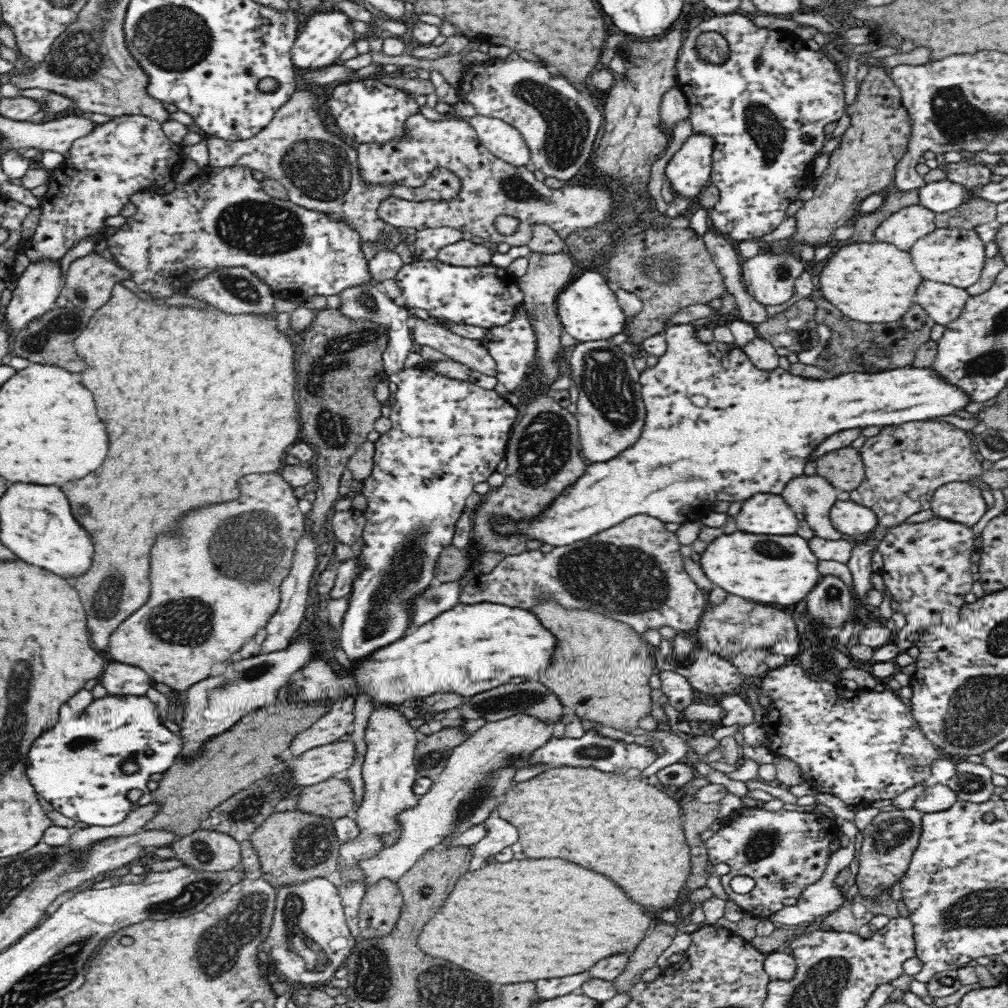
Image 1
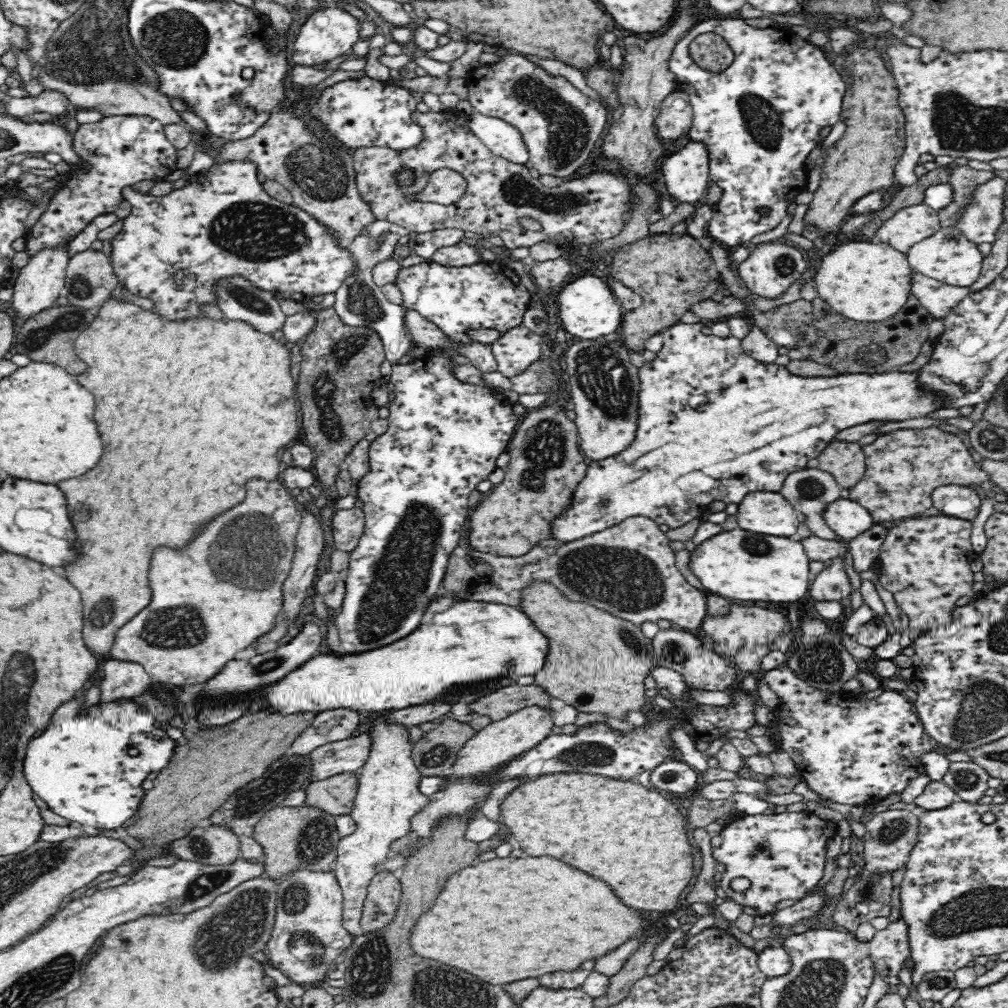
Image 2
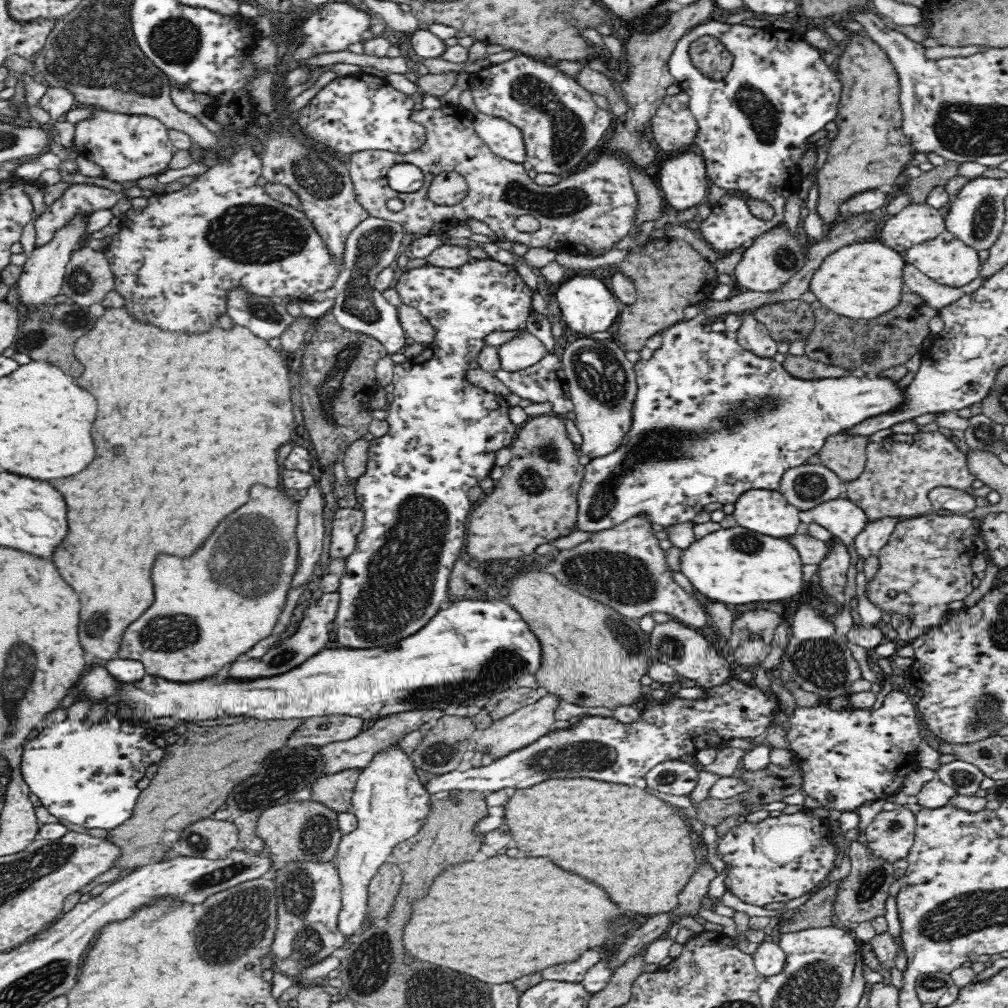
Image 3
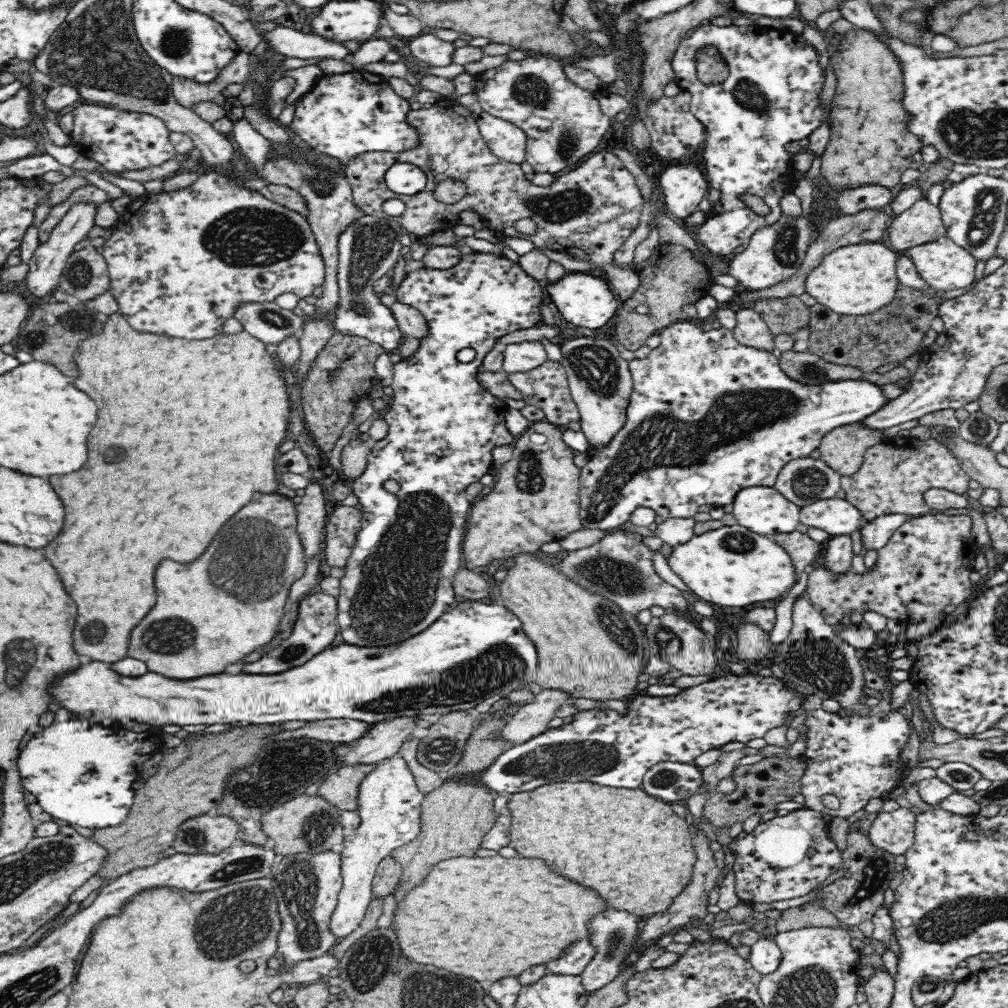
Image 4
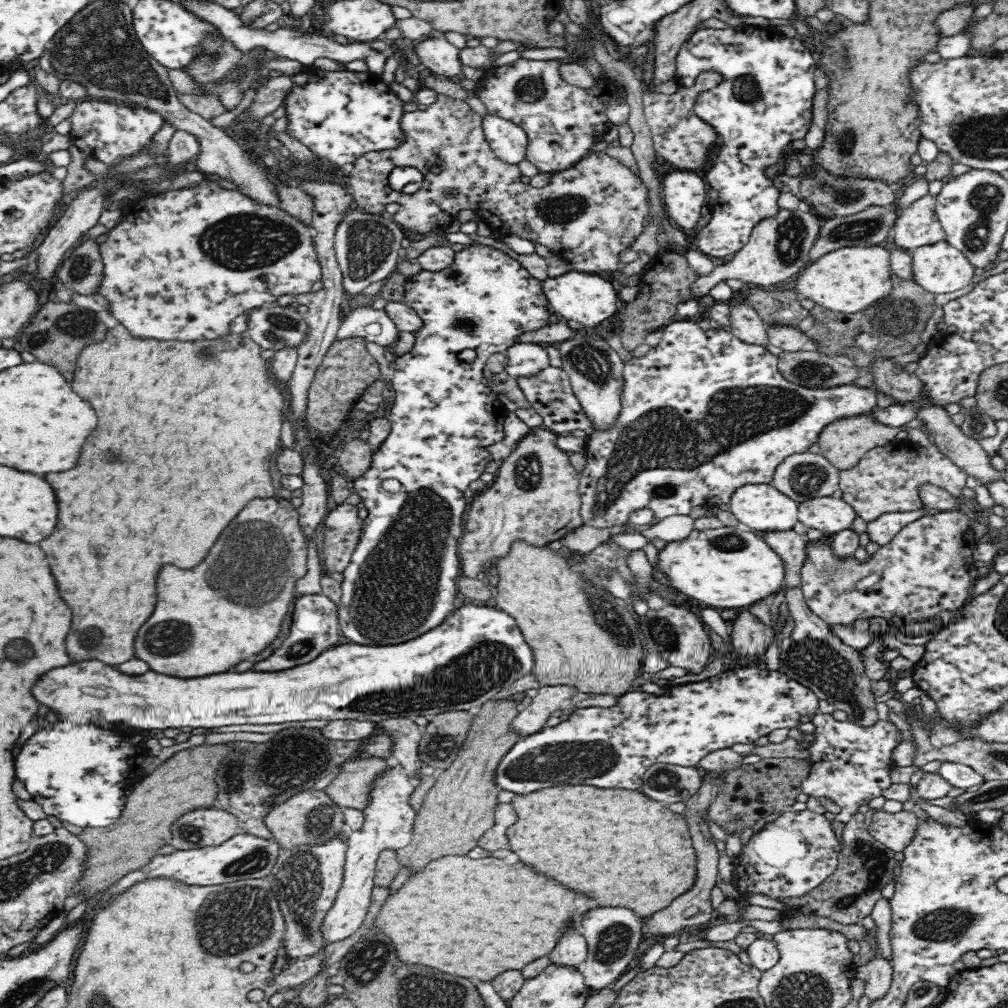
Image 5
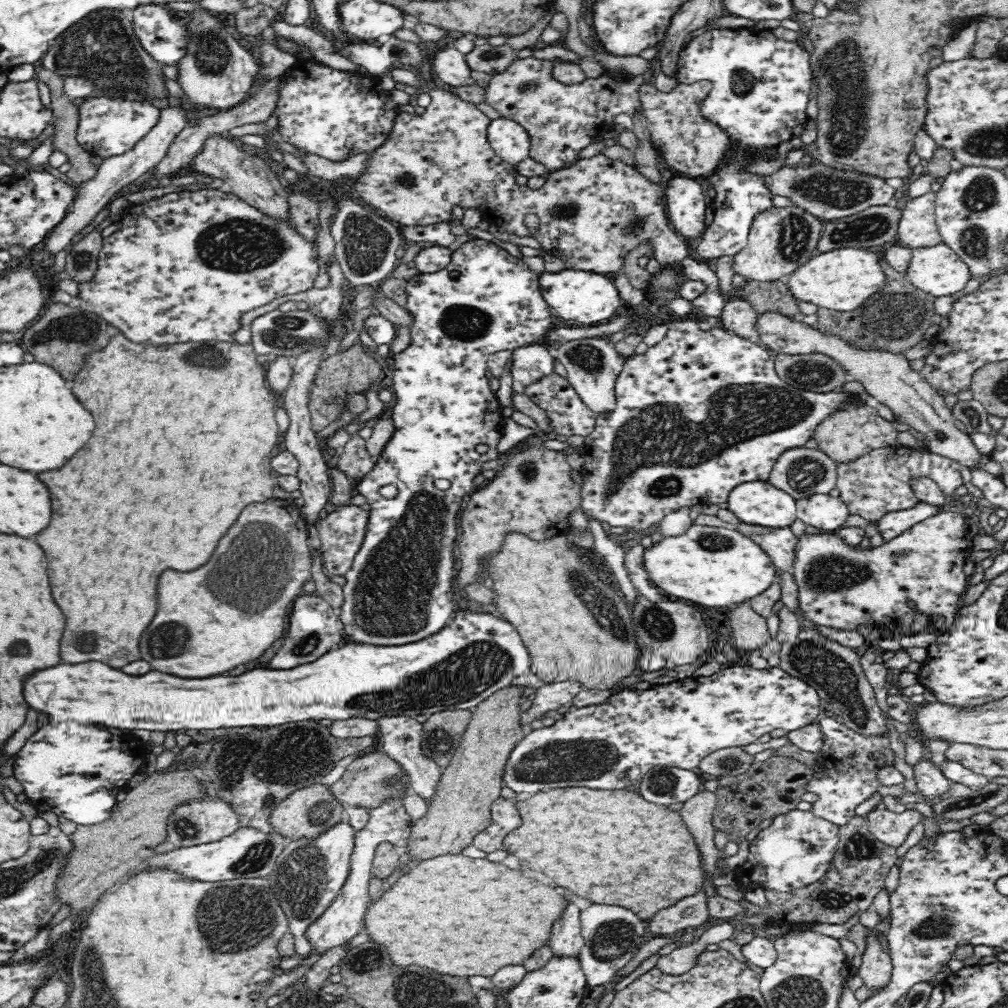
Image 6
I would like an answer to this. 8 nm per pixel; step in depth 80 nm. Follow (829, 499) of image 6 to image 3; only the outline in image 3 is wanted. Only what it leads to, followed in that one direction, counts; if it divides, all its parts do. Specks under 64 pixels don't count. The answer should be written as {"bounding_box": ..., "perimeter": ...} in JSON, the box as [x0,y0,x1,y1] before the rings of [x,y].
{"bounding_box":[799,497,870,546],"perimeter":[[[839,497],[810,510],[800,510],[799,519],[806,525],[825,528],[846,546],[852,544],[870,522],[859,506]]]}

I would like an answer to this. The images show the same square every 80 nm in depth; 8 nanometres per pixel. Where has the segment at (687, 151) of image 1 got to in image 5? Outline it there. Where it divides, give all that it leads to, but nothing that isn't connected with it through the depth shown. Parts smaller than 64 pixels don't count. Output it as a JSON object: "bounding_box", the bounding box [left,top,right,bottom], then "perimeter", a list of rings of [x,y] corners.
{"bounding_box":[663,171,706,231],"perimeter":[[[694,171],[668,173],[663,178],[663,204],[666,218],[679,230],[698,231],[697,224],[702,216],[701,208],[705,205],[706,184]]]}

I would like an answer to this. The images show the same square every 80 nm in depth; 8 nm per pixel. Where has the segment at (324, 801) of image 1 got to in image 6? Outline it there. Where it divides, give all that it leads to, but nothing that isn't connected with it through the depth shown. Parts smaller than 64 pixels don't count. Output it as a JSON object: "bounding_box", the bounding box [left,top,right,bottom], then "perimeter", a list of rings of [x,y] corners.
{"bounding_box":[329,752,410,808],"perimeter":[[[385,752],[363,754],[347,766],[342,777],[329,788],[336,799],[345,806],[378,808],[390,800],[402,800],[410,791],[409,779],[403,776],[403,768]]]}

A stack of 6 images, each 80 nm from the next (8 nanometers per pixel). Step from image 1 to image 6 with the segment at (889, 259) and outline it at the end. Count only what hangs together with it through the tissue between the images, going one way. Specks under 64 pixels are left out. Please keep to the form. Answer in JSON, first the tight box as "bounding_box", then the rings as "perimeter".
{"bounding_box":[785,247,886,312],"perimeter":[[[844,247],[830,252],[817,252],[785,278],[788,292],[797,302],[812,302],[818,307],[840,312],[854,310],[884,286],[886,275],[878,263],[878,253],[884,253],[883,249]]]}

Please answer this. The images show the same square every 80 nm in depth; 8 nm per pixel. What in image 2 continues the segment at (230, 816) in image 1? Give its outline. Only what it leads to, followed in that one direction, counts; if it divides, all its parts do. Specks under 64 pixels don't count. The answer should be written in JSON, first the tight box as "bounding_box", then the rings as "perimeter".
{"bounding_box":[207,754,312,862],"perimeter":[[[292,754],[278,756],[266,770],[260,775],[260,778],[250,780],[242,788],[233,792],[228,801],[213,812],[207,822],[211,824],[221,824],[234,831],[240,841],[240,855],[246,860],[254,862],[265,862],[264,849],[253,837],[253,832],[258,820],[264,816],[264,812],[282,805],[286,796],[294,790],[306,790],[312,782],[312,761],[309,754]]]}

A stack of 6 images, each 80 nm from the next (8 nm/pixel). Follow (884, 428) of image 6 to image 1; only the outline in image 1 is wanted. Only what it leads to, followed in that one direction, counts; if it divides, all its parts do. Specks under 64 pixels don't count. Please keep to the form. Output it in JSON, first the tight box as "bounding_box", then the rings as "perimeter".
{"bounding_box":[814,446,865,491],"perimeter":[[[844,446],[814,458],[817,473],[833,483],[838,491],[856,490],[865,477],[865,466],[858,448]]]}

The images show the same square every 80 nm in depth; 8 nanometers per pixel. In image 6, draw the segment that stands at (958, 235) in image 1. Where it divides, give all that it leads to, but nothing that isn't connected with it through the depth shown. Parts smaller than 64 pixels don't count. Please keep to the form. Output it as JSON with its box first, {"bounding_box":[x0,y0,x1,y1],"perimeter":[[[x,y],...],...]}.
{"bounding_box":[905,243,970,297],"perimeter":[[[940,243],[913,249],[905,276],[916,288],[939,297],[966,288],[970,271],[954,250]]]}

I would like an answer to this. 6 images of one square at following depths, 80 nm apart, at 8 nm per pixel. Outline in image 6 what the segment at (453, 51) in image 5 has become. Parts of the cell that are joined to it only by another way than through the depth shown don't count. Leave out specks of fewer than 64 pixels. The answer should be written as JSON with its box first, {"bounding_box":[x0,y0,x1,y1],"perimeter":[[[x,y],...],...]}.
{"bounding_box":[432,45,476,87],"perimeter":[[[450,45],[440,48],[436,58],[432,58],[432,68],[448,87],[476,85],[466,56]]]}

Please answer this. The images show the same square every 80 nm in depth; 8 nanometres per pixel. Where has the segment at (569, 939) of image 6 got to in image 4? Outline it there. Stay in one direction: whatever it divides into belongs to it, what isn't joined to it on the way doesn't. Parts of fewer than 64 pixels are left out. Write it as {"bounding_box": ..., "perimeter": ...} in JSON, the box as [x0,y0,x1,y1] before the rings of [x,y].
{"bounding_box":[546,940,594,975],"perimeter":[[[578,940],[566,950],[566,954],[562,958],[550,960],[546,964],[548,973],[581,975],[584,966],[592,960],[592,956],[594,956],[594,947],[590,946],[590,942],[588,940]]]}

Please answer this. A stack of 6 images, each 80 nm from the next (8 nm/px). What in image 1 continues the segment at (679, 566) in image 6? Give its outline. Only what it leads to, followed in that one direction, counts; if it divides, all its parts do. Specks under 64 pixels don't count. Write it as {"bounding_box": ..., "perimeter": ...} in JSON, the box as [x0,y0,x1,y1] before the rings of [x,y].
{"bounding_box":[697,531,821,604],"perimeter":[[[737,531],[733,534],[723,533],[719,538],[713,539],[704,553],[700,553],[697,563],[702,568],[704,575],[714,586],[722,588],[727,594],[736,594],[748,600],[772,604],[797,604],[806,598],[821,578],[818,573],[818,558],[810,551],[808,542],[798,535],[776,536],[772,534],[751,534]]]}

